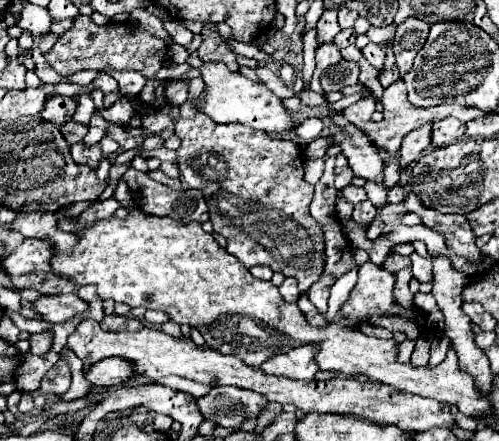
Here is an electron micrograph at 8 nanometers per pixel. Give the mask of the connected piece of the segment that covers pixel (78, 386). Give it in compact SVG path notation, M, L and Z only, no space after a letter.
M64 346L64 348L60 350L60 358L64 358L64 360L70 364L70 370L72 370L72 386L70 386L70 390L68 390L66 394L62 394L60 398L66 400L66 402L76 400L76 398L82 398L86 392L92 390L92 388L88 386L88 382L84 380L84 374L82 374L82 366L84 366L84 364L74 356L74 352L70 352L68 346Z

